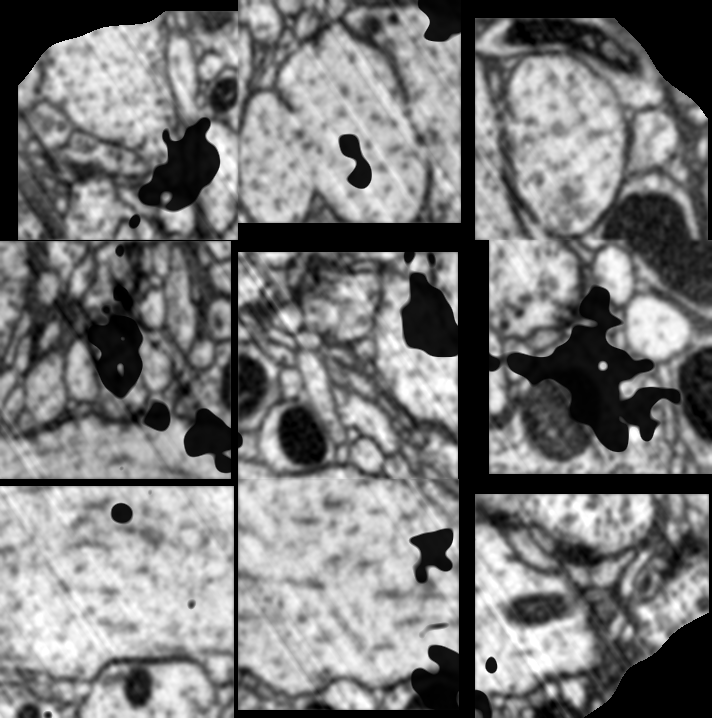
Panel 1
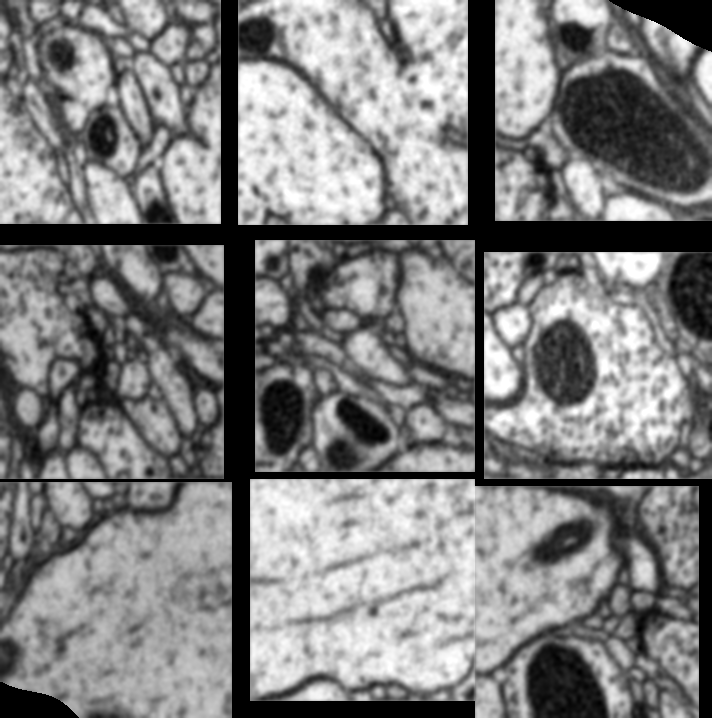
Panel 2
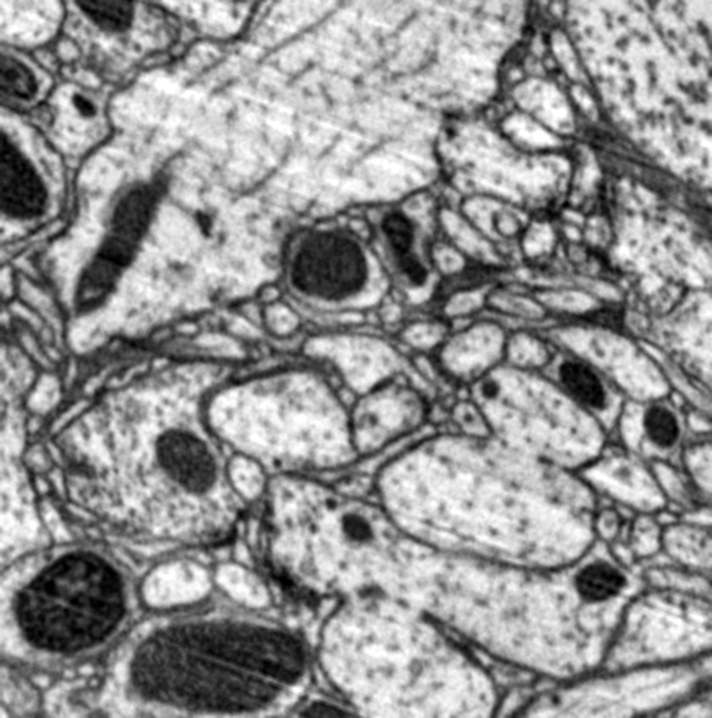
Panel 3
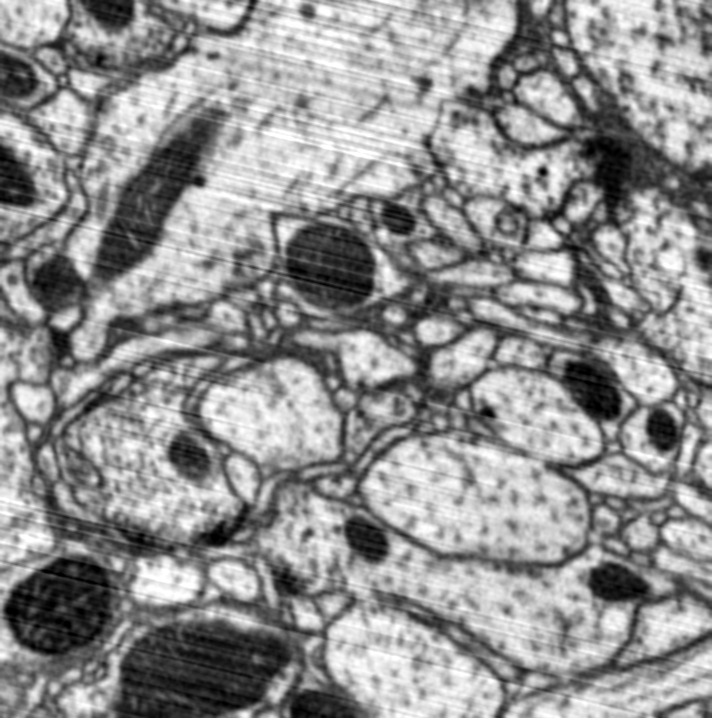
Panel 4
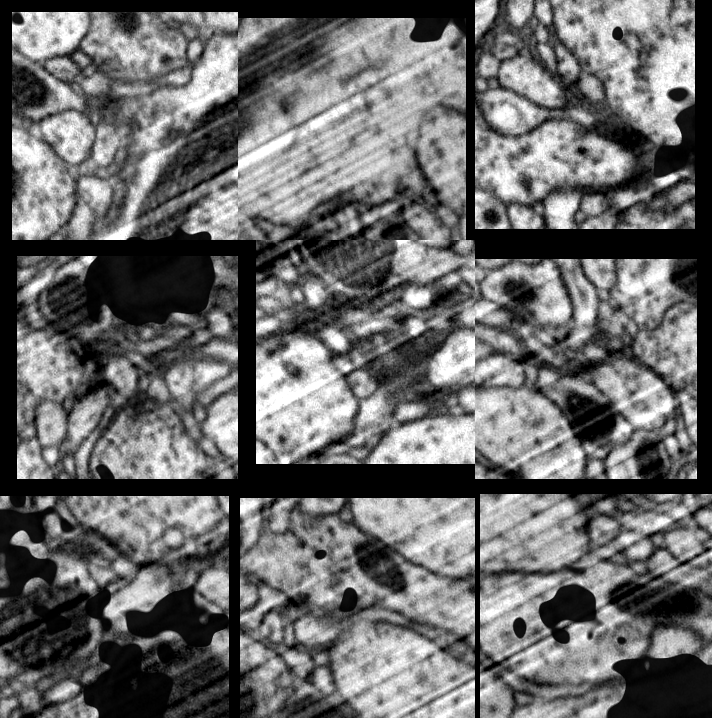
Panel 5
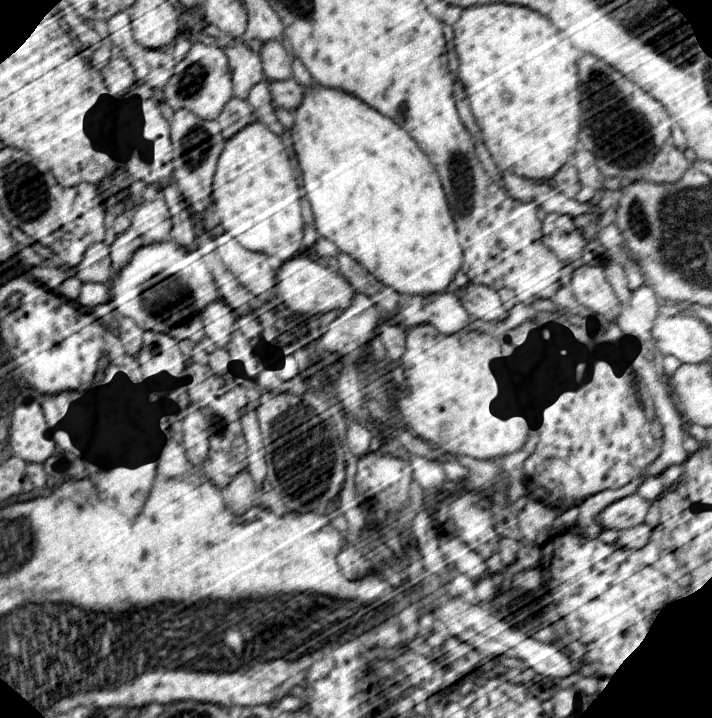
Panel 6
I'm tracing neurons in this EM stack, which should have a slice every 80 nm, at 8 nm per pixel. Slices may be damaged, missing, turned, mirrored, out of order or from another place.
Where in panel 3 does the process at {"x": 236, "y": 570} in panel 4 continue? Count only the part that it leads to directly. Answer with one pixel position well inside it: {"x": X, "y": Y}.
{"x": 242, "y": 587}

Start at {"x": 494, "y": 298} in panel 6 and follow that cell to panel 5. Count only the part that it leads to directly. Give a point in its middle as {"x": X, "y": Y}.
{"x": 316, "y": 502}

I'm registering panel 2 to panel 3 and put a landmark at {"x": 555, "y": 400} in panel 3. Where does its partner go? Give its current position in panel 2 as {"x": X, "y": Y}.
{"x": 184, "y": 211}

